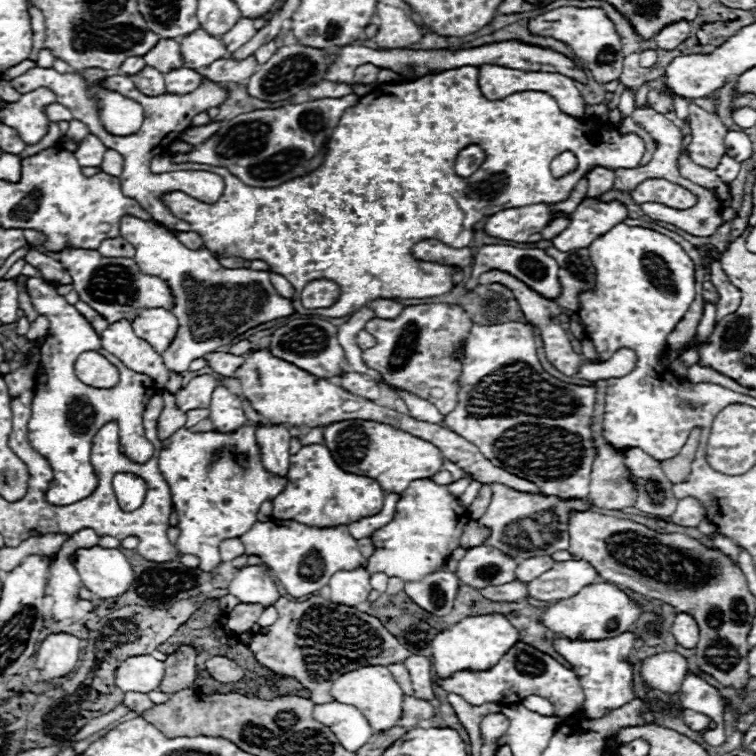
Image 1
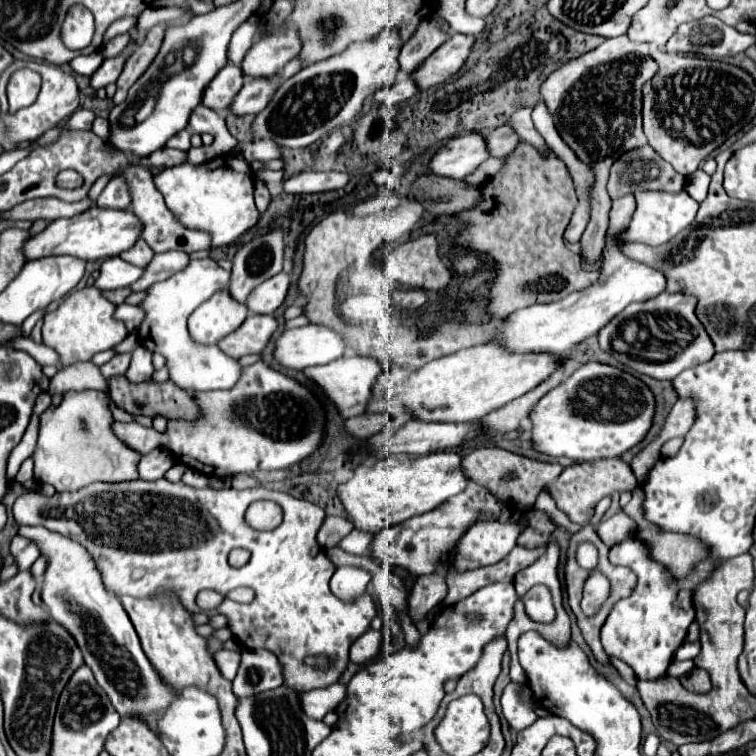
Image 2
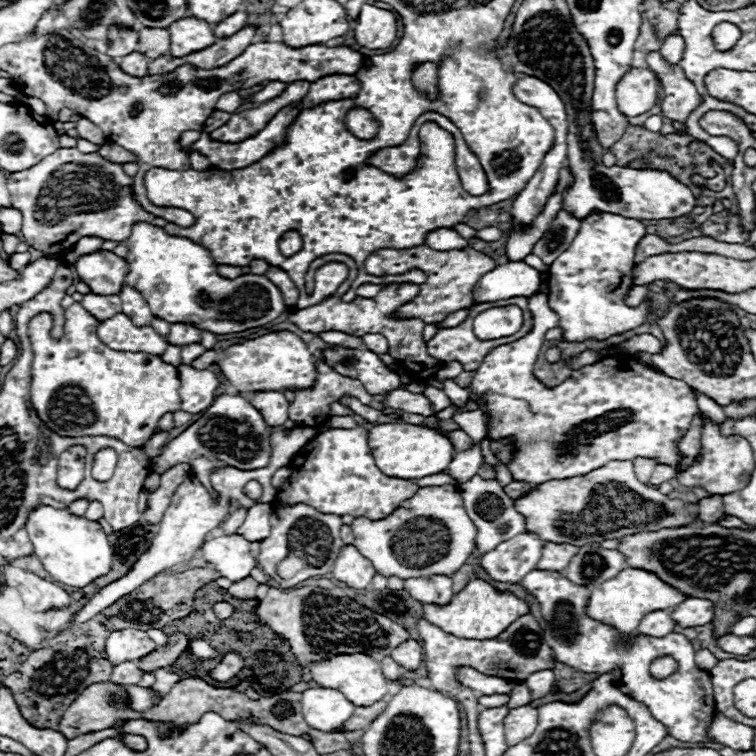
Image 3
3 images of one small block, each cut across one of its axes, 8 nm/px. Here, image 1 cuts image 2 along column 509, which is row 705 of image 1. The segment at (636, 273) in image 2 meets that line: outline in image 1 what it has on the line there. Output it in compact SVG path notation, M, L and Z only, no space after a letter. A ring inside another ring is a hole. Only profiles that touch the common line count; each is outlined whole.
M340 702L318 704L314 706L314 718L326 724L336 734L338 742L350 752L362 748L362 744L366 744L366 740L370 740L370 736L374 734L362 712L348 704Z

